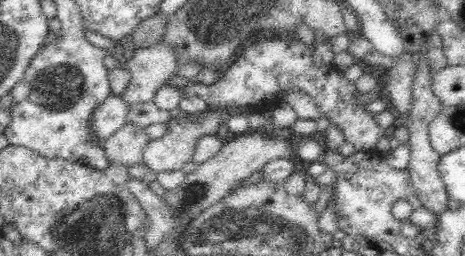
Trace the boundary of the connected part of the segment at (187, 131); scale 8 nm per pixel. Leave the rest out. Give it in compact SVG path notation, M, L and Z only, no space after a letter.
M226 109L208 110L202 115L194 116L184 116L178 113L177 117L171 118L165 123L168 127L166 135L160 137L160 139L150 140L148 145L146 145L143 152L143 161L154 172L180 170L184 163L192 161L199 138L216 134L220 125L227 123L229 117L230 115Z

